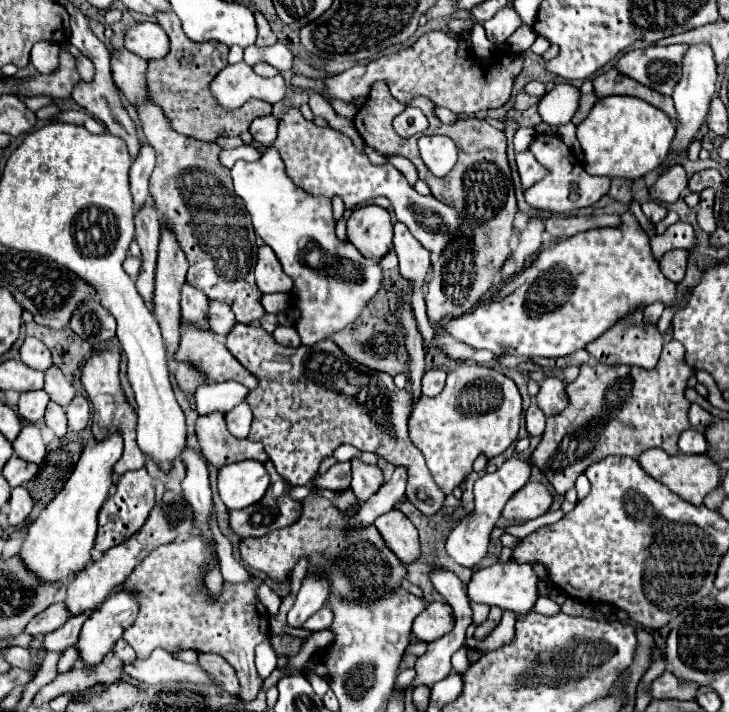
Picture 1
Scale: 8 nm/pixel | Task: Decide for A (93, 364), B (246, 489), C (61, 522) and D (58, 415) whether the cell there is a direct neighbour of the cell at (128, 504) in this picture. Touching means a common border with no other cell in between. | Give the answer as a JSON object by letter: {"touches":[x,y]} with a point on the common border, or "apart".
{"A":{"touches":[130,470]},"B":"apart","C":{"touches":[97,521]},"D":"apart"}

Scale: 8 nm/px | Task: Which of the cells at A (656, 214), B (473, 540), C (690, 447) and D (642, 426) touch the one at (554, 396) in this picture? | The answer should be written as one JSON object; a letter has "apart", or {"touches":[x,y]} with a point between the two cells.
{"A":"apart","B":"apart","C":"apart","D":{"touches":[565,406]}}

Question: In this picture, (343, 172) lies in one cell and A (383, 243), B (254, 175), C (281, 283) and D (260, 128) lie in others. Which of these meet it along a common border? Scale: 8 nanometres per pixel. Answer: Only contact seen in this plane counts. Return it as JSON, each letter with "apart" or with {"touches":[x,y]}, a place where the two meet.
{"A":{"touches":[362,204]},"B":{"touches":[293,181]},"C":"apart","D":{"touches":[276,132]}}

